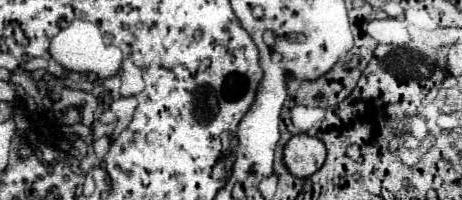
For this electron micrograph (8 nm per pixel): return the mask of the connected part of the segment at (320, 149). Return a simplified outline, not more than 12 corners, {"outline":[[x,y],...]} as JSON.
{"outline":[[297,134],[285,164],[297,178],[315,174],[327,158],[319,138]]}

